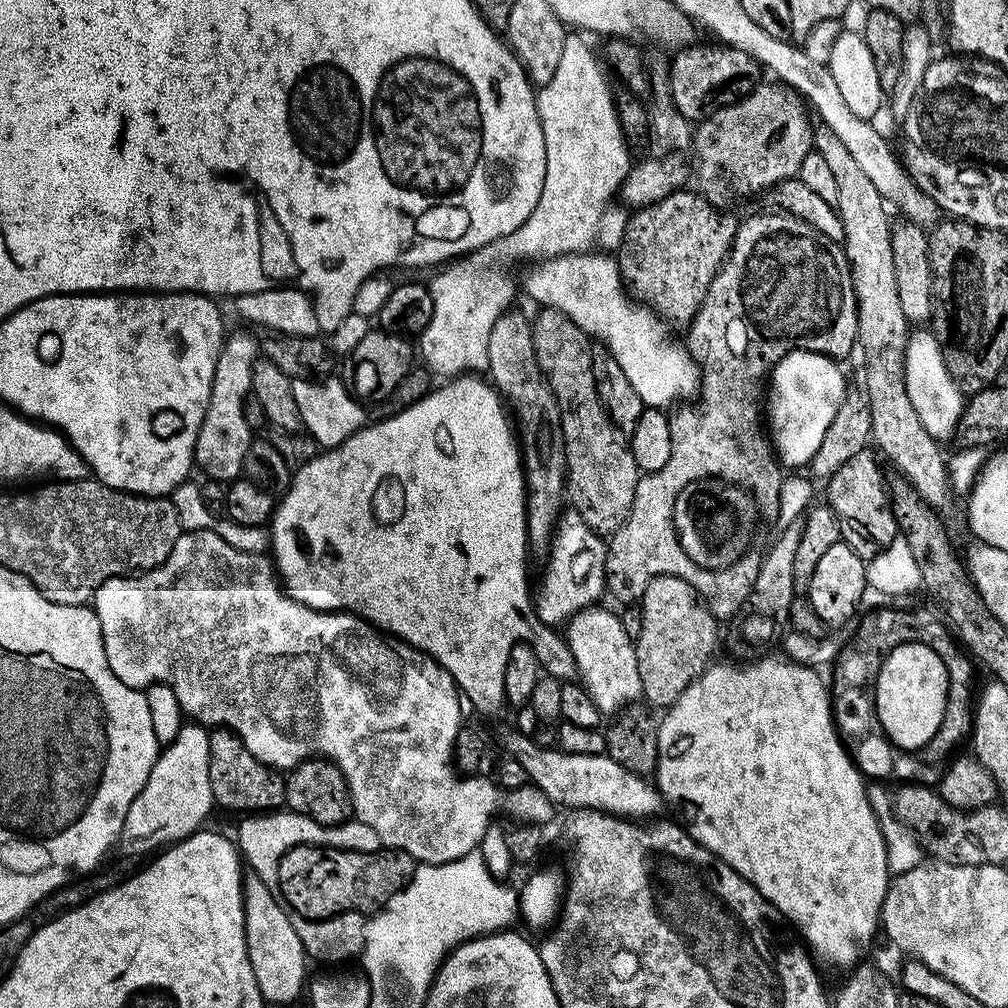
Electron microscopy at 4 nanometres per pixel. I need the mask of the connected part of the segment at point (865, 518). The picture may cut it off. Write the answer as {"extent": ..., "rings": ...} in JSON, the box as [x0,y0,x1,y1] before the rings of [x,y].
{"extent":[826,450,898,562],"rings":[[[865,450],[847,459],[826,480],[828,497],[826,503],[834,510],[840,527],[840,539],[854,550],[865,562],[872,560],[898,536],[892,497],[888,495],[888,484],[884,472],[876,461],[877,453]]]}

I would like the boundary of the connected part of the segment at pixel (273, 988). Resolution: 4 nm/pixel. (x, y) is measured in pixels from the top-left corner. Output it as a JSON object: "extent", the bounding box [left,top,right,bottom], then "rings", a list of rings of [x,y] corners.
{"extent":[244,873,309,1004],"rings":[[[252,873],[244,879],[244,925],[247,957],[250,958],[255,982],[265,1003],[292,1004],[300,995],[303,997],[306,992],[304,971],[309,961],[306,959],[302,938],[298,938],[298,930],[294,930],[289,909],[270,894],[266,884]]]}

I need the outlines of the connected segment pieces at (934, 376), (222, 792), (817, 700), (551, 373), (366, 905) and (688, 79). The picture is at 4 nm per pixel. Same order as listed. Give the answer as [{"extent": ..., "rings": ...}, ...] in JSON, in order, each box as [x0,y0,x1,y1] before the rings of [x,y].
[{"extent":[904,330,966,442],"rings":[[[916,330],[909,335],[908,345],[904,348],[904,377],[906,392],[910,394],[910,403],[914,406],[918,418],[922,418],[922,426],[930,430],[936,441],[945,442],[944,440],[948,439],[951,441],[955,437],[960,416],[964,413],[966,396],[946,370],[946,362],[942,358],[942,350],[935,332]]]},{"extent":[210,728,285,814],"rings":[[[212,728],[210,742],[210,790],[217,805],[240,814],[271,814],[285,807],[285,777],[277,769],[264,764],[228,728]]]},{"extent":[654,654,890,970],"rings":[[[769,654],[753,659],[753,664],[716,664],[709,663],[699,676],[663,713],[658,720],[658,762],[654,773],[654,783],[664,797],[669,809],[677,808],[684,815],[683,827],[688,835],[694,837],[706,850],[710,850],[726,866],[730,866],[746,882],[754,885],[767,900],[773,904],[777,913],[785,916],[806,939],[812,943],[810,952],[813,957],[837,964],[843,970],[851,970],[865,959],[868,943],[872,935],[881,927],[880,911],[888,893],[890,873],[886,862],[886,842],[878,818],[868,801],[865,777],[854,763],[853,757],[843,748],[841,737],[834,723],[830,692],[820,681],[821,674],[815,667],[796,664],[795,661]]]},{"extent":[531,307,642,538],"rings":[[[541,307],[539,311],[540,313],[531,321],[534,354],[537,355],[542,374],[548,380],[561,418],[562,438],[568,466],[566,496],[571,507],[575,508],[578,514],[582,514],[582,522],[586,522],[586,526],[590,526],[590,530],[594,530],[599,536],[608,538],[628,521],[634,506],[634,490],[638,486],[642,473],[635,464],[634,454],[629,448],[629,437],[619,432],[614,426],[614,422],[606,414],[598,398],[592,369],[593,341],[573,320],[566,318],[566,314],[545,307]]]},{"extent":[281,844,418,920],"rings":[[[299,844],[287,851],[281,860],[281,899],[292,912],[307,920],[328,920],[341,914],[375,913],[394,898],[416,873],[418,862],[410,854],[397,848],[381,847],[376,852],[348,852],[344,848],[321,848]]]},{"extent":[669,45,762,124],"rings":[[[687,45],[679,49],[670,64],[669,96],[675,113],[699,124],[718,109],[748,94],[759,83],[762,69],[745,51],[728,45]]]}]

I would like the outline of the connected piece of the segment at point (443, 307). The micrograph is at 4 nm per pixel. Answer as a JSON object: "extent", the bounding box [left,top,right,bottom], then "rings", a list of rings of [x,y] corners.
{"extent":[418,34,629,378],"rings":[[[580,34],[565,35],[558,70],[554,70],[554,78],[539,89],[536,97],[546,142],[546,178],[542,194],[538,194],[538,206],[530,210],[530,218],[518,230],[475,253],[470,266],[447,267],[450,269],[428,284],[434,298],[434,318],[430,318],[430,326],[418,337],[418,356],[433,373],[441,372],[444,378],[487,369],[487,346],[494,322],[513,307],[516,288],[518,292],[517,281],[515,284],[502,269],[492,267],[511,260],[539,262],[555,256],[571,256],[587,249],[596,236],[596,223],[604,203],[619,193],[628,176],[629,141],[620,128],[614,88],[608,85],[601,61],[598,56],[596,61],[591,46],[583,38]]]}

